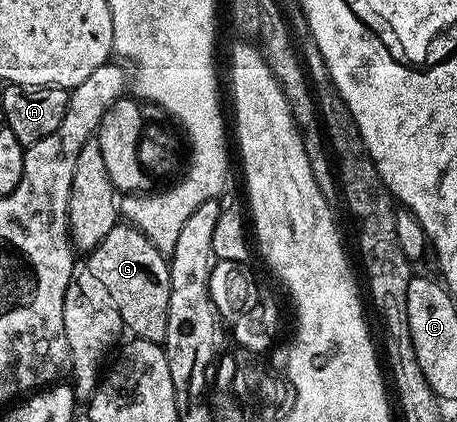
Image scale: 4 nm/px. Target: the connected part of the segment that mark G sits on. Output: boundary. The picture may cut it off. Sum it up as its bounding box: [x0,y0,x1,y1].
[88,222,175,344]

